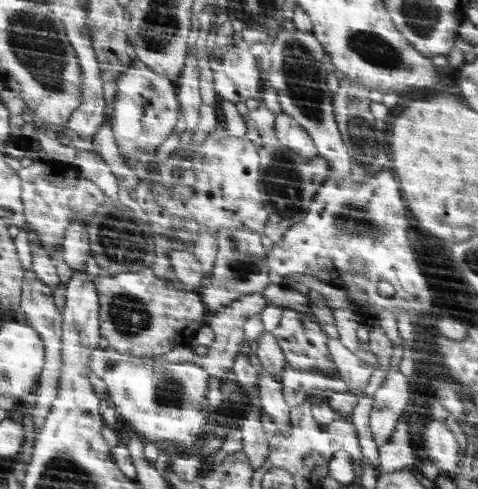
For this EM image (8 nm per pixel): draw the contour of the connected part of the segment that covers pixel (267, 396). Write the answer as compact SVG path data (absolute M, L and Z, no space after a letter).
M268 371L260 374L261 410L269 414L280 433L287 435L291 420L289 417L290 407L282 395L283 384L277 377Z

